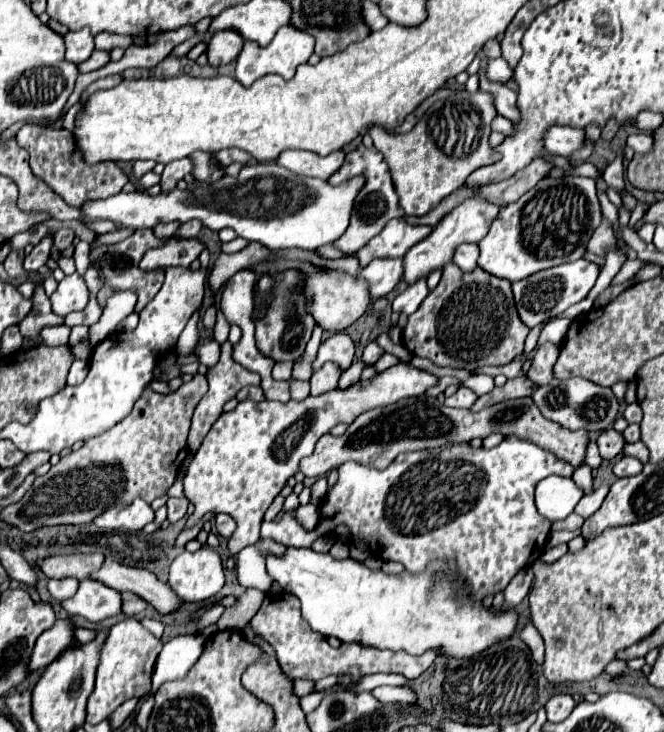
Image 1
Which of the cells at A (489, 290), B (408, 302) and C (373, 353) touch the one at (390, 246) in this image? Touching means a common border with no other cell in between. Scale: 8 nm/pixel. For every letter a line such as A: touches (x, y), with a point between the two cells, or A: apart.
A: apart
B: apart
C: apart

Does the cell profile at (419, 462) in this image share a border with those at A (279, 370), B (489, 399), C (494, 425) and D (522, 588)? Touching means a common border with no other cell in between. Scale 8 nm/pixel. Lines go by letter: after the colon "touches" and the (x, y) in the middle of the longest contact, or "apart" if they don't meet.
A: apart
B: apart
C: touches (394, 458)
D: touches (515, 575)

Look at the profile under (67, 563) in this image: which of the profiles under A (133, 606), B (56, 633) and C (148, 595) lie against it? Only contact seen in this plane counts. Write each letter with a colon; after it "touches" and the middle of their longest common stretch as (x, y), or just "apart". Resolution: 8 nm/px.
A: apart
B: apart
C: touches (98, 568)

